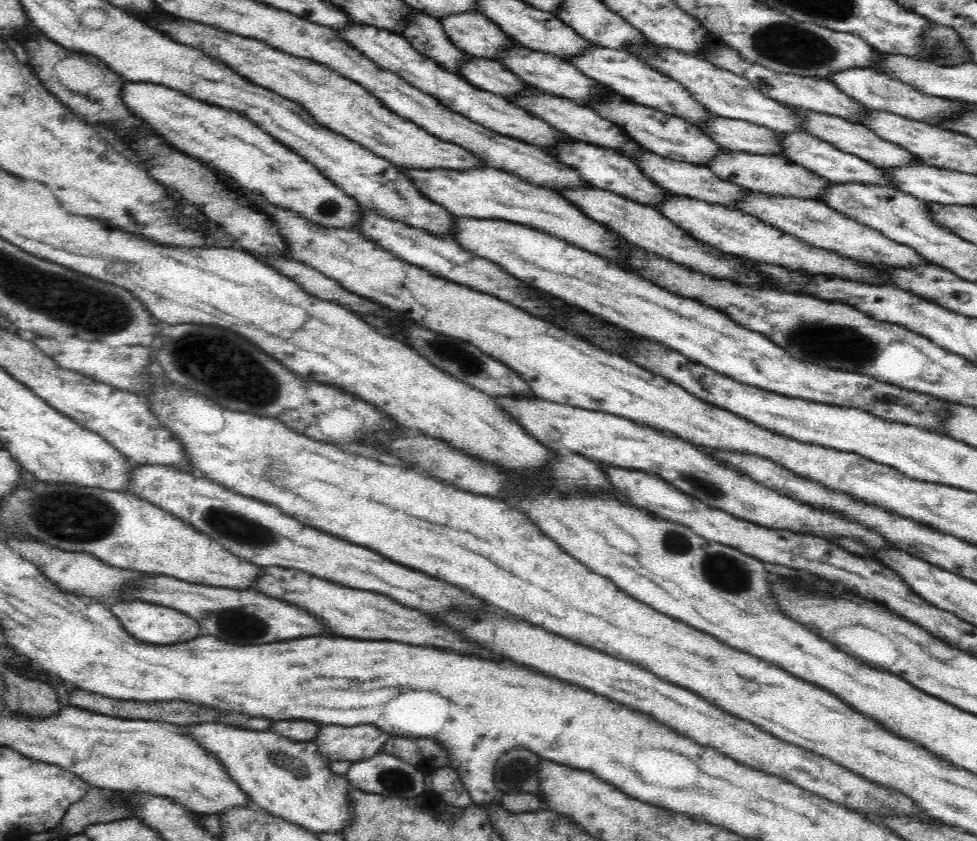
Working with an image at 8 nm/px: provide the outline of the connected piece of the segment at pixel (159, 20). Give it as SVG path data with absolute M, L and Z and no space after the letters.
M157 15L156 19L145 17L142 21L165 33L171 40L195 48L228 66L234 73L252 84L299 104L318 124L360 144L394 166L426 172L436 168L466 172L486 167L482 159L476 158L456 144L438 140L413 122L396 116L365 88L313 60L290 56L286 52L267 46L260 40L237 36L209 25L180 18L176 21L166 21L164 17Z

